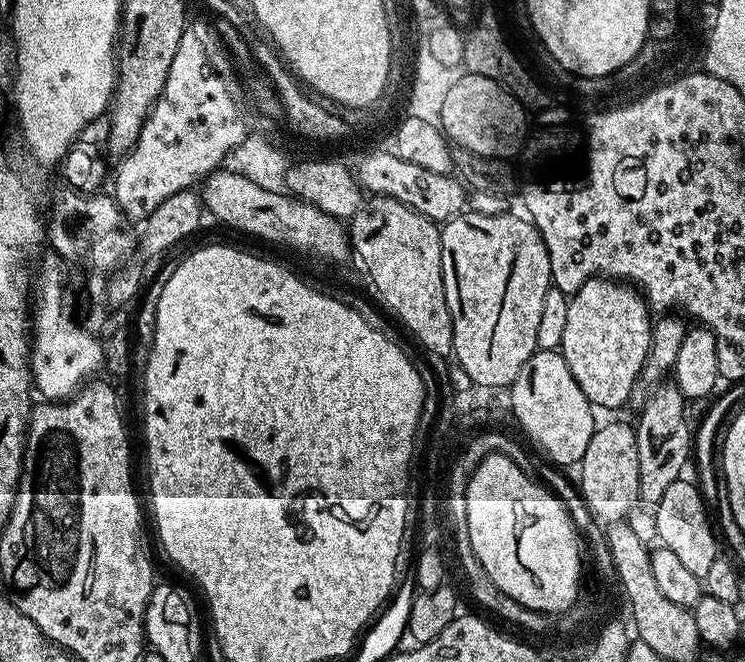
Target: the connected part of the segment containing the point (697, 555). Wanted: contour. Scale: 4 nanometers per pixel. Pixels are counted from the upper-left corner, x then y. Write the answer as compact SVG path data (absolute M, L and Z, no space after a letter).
M688 478L675 480L667 488L666 494L654 506L659 543L675 554L690 574L703 578L710 571L710 566L716 560L716 536L714 524L708 521L708 512L704 509L704 500L700 492L688 481Z

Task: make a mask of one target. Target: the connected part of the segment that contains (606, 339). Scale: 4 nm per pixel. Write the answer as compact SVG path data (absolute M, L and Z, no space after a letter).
M593 278L586 281L577 292L571 293L568 305L570 311L566 317L566 331L562 333L558 351L564 357L566 366L570 366L574 382L578 382L582 394L586 394L586 398L597 409L622 407L627 402L632 387L640 380L640 370L644 367L644 359L650 350L654 320L647 300L635 287L625 286L612 278Z

